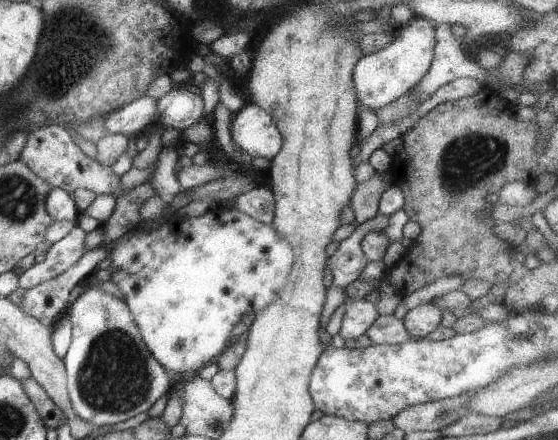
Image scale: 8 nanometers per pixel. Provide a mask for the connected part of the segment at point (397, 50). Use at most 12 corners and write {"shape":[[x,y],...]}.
{"shape":[[436,24],[394,30],[383,50],[355,65],[358,104],[393,104],[425,76]]}

